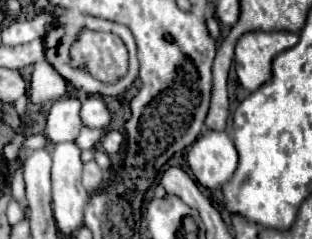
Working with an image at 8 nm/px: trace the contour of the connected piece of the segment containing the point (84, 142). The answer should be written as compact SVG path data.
M83 128L81 134L77 136L75 144L81 148L81 150L89 150L95 146L95 142L99 142L99 138L105 134L105 130L91 130L91 128Z

